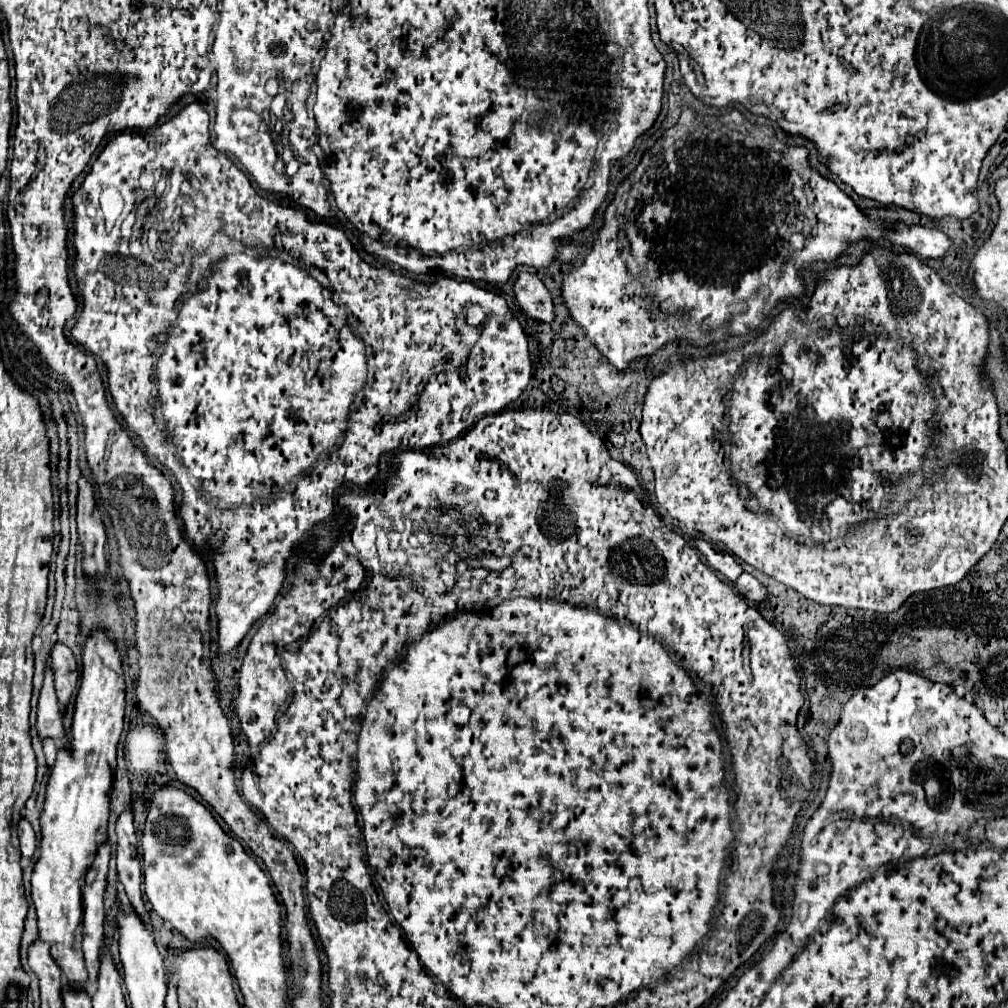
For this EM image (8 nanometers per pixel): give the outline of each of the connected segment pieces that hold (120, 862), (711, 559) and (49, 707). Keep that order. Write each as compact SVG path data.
M127 808L115 824L117 830L117 872L119 880L125 888L125 894L135 908L135 912L149 924L149 916L145 912L141 900L141 864L137 854L137 836L133 828L133 810Z
M695 538L695 548L705 556L707 564L711 568L715 568L717 572L721 572L725 578L729 578L731 582L735 582L735 578L739 578L739 574L743 572L741 564L735 562L735 558L723 550L715 550L707 540L703 538Z
M45 674L45 682L41 688L39 696L39 712L37 712L37 732L39 738L53 738L57 746L67 746L67 734L61 724L61 706L55 696L55 686L53 686L53 674Z

